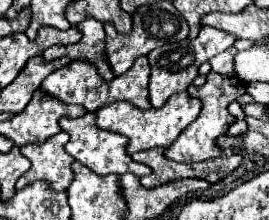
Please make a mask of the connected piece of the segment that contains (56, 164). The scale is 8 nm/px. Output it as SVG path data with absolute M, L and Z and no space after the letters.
M57 133L41 145L25 145L21 153L31 161L31 169L17 181L17 189L23 189L35 181L47 181L51 191L65 191L73 179L71 163L75 161L63 145L69 141L67 133Z

